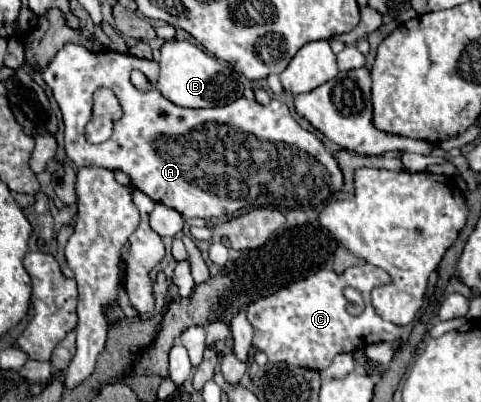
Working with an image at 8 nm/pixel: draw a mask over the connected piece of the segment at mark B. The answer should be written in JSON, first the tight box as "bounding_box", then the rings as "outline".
{"bounding_box":[156,40,244,108],"outline":[[[166,40],[160,52],[160,80],[156,88],[174,104],[184,108],[212,108],[242,98],[244,84],[240,82],[238,72],[230,64],[206,54],[200,46],[186,40]]]}

